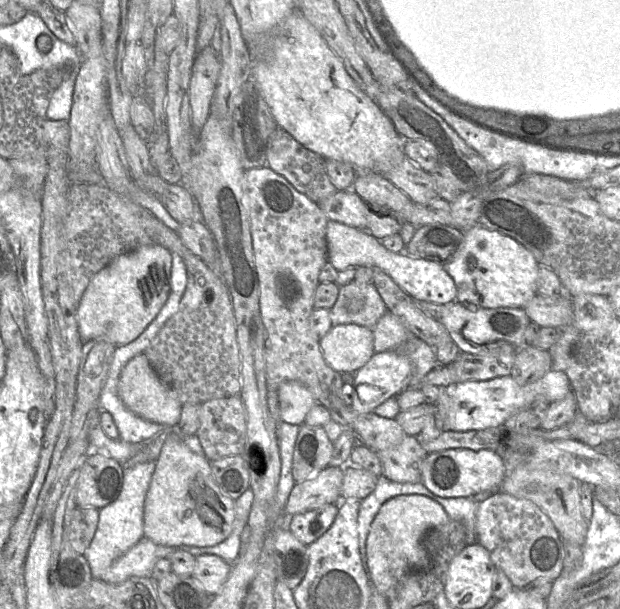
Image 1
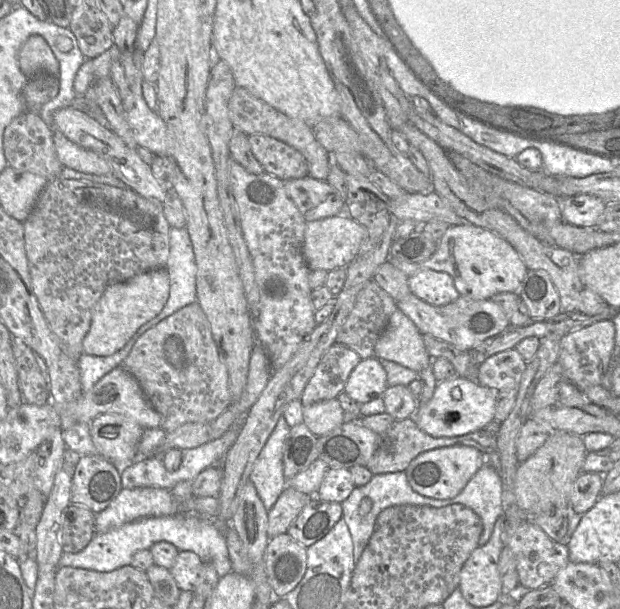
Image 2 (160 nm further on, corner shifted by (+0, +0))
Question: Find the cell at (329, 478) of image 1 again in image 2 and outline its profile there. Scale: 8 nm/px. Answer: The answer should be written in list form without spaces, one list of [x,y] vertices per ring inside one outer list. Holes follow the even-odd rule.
[[[287,485],[276,503],[268,511],[267,532],[269,538],[287,533],[288,528],[311,497],[314,496],[306,495]]]

